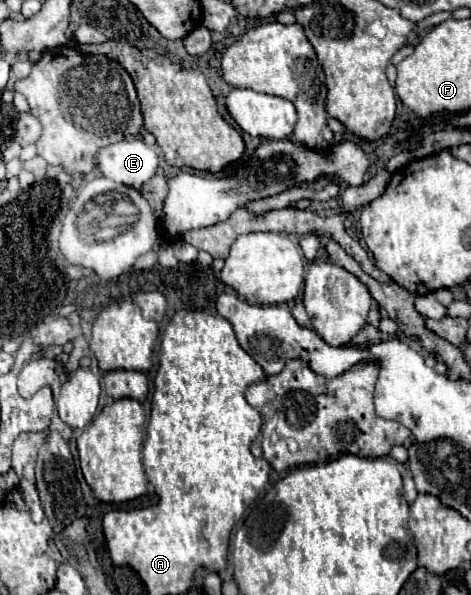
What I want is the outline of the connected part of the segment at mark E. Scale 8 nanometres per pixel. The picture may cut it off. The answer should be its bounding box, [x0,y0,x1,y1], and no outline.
[97,138,157,190]

